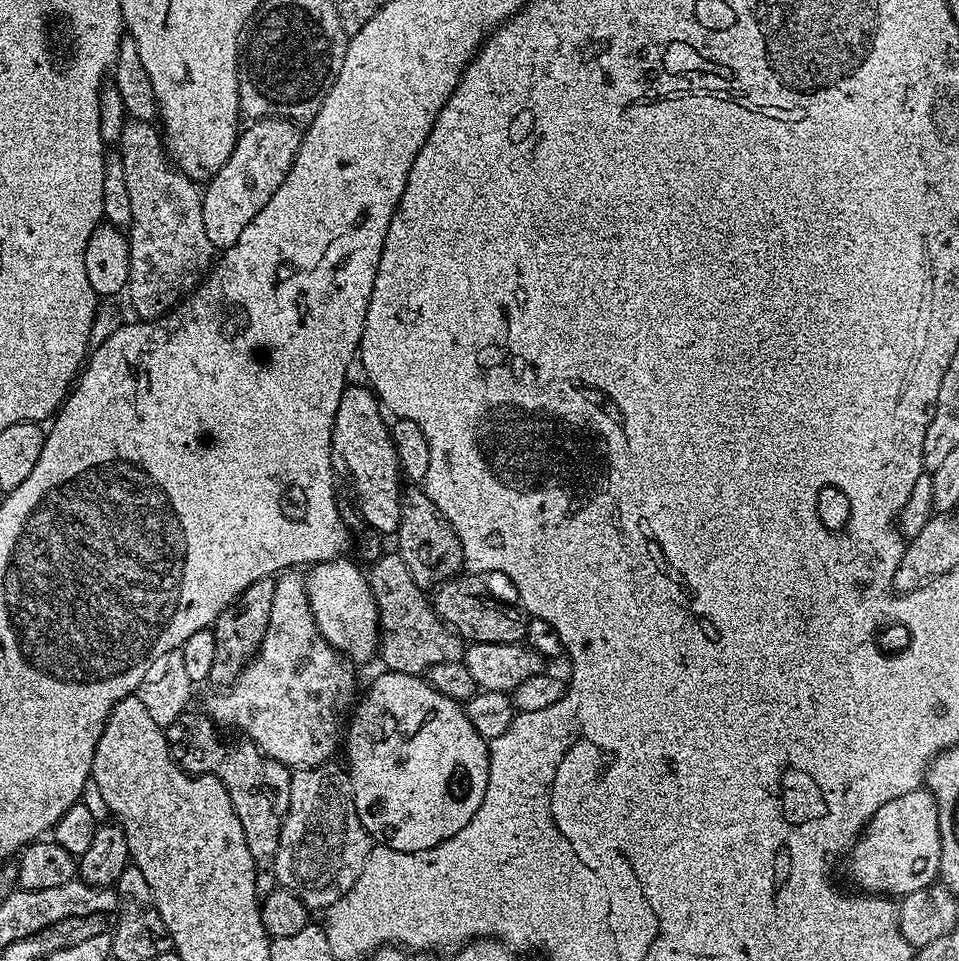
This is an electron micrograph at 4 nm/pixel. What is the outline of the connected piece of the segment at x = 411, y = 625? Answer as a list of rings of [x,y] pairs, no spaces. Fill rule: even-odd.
[[[385,551],[371,561],[369,568],[372,569],[366,572],[368,585],[374,594],[380,619],[378,660],[384,663],[387,671],[419,676],[427,673],[430,666],[438,666],[438,662],[463,661],[465,641],[432,609],[429,593],[410,578],[410,570],[406,562],[402,562],[399,552]]]

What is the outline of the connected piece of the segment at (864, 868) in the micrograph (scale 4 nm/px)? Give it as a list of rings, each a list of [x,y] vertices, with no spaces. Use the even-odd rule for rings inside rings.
[[[921,786],[910,790],[910,794],[890,798],[886,806],[878,806],[878,814],[870,818],[860,837],[851,845],[846,861],[848,860],[848,872],[852,875],[853,882],[860,887],[857,889],[861,893],[903,898],[906,894],[914,894],[914,890],[922,890],[939,877],[941,858],[942,838],[938,830],[938,806],[927,787]]]

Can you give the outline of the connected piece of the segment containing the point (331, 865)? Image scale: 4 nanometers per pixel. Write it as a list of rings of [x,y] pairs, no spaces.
[[[329,762],[313,768],[297,768],[292,772],[290,806],[284,815],[282,834],[278,838],[278,850],[272,863],[279,887],[290,890],[310,910],[327,910],[350,890],[350,886],[354,886],[354,882],[358,882],[358,874],[362,874],[362,866],[366,866],[366,858],[373,847],[372,837],[358,818],[352,784],[341,765],[339,768],[336,762]]]

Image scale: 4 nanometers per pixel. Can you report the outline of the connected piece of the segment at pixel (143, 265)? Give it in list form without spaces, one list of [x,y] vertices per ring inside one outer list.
[[[126,119],[118,151],[122,170],[126,173],[126,191],[130,194],[132,215],[132,223],[126,229],[126,297],[139,319],[159,320],[196,291],[214,263],[214,249],[202,222],[204,197],[197,181],[191,180],[172,163],[161,129],[155,123]]]

